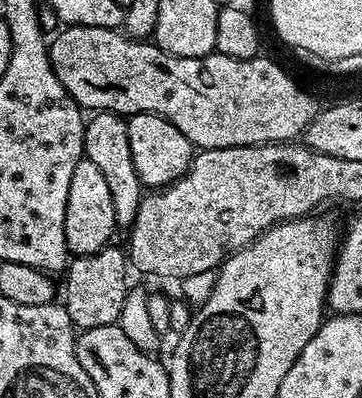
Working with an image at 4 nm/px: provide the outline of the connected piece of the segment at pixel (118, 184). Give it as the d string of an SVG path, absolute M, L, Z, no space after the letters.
M97 112L90 115L85 126L83 156L95 162L97 169L103 174L104 181L107 182L108 189L111 190L116 227L128 230L133 224L135 214L139 212L143 185L139 174L135 174L131 128L126 117L118 116L116 112Z

